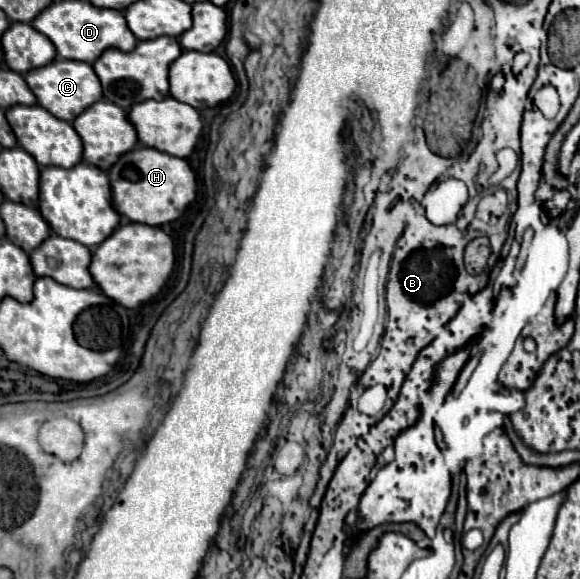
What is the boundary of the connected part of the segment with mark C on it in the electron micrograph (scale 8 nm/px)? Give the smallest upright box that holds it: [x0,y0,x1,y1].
[24,58,100,122]

